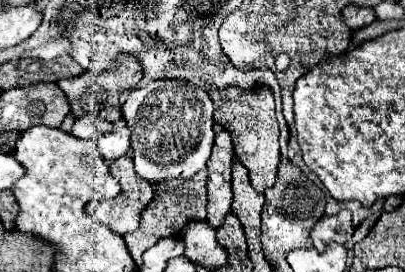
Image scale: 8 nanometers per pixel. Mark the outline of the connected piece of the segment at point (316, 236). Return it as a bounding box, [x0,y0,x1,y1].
[311,210,353,252]

